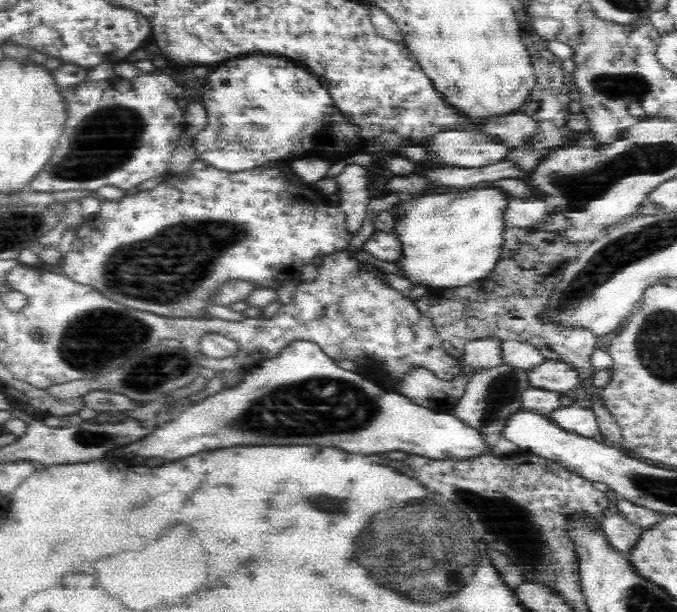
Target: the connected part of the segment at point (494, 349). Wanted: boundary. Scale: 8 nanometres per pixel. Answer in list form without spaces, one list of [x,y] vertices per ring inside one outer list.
[[[494,337],[470,341],[460,358],[463,370],[472,374],[478,369],[493,369],[502,364],[502,344],[502,341],[494,340]]]

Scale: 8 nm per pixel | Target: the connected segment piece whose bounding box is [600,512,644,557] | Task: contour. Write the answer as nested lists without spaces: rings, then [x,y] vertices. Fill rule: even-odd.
[[[610,513],[609,516],[603,516],[600,520],[601,530],[608,539],[610,545],[622,552],[627,557],[628,552],[638,542],[642,536],[643,528],[630,522],[624,515],[619,513]]]

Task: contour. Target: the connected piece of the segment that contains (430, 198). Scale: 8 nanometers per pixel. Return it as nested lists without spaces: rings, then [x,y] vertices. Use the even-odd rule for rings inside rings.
[[[476,186],[463,191],[430,193],[418,198],[403,197],[398,206],[394,206],[395,235],[402,243],[404,260],[402,270],[408,274],[410,282],[422,286],[466,286],[480,280],[494,270],[498,264],[499,251],[502,250],[505,234],[504,212],[510,195],[498,187]]]

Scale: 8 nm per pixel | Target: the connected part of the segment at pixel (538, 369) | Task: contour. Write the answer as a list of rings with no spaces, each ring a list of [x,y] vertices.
[[[544,361],[528,372],[530,388],[544,389],[567,395],[580,384],[578,369],[570,368],[564,361]]]

